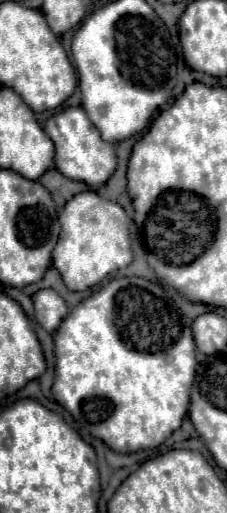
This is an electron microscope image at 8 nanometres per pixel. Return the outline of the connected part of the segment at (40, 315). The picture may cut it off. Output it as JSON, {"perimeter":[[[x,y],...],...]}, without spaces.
{"perimeter":[[[42,289],[32,295],[34,309],[36,309],[36,321],[48,331],[56,331],[60,321],[68,315],[68,307],[64,299],[54,289]]]}

